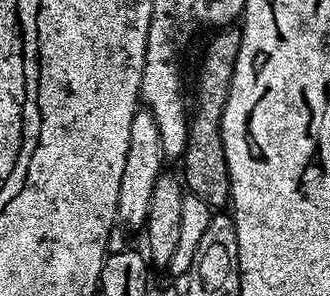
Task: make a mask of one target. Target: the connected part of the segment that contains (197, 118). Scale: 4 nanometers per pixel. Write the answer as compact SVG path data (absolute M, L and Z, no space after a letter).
M236 27L222 29L210 42L197 78L197 112L190 115L187 127L187 146L181 157L184 187L212 210L223 210L230 205L231 179L228 176L228 164L224 154L220 124L224 114L225 102L231 89L232 74L235 72L237 54L240 53L242 31Z

